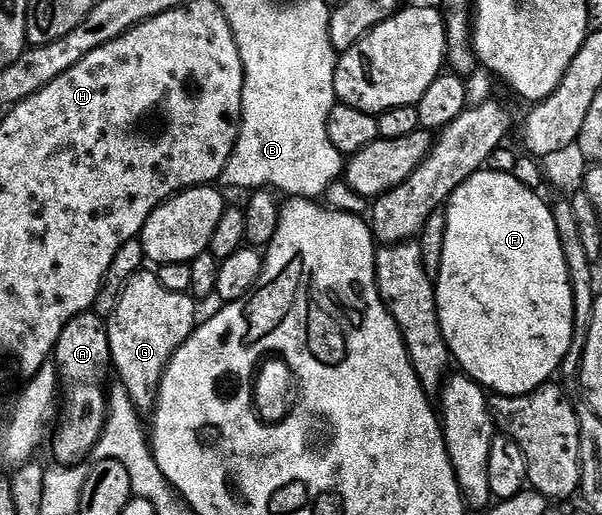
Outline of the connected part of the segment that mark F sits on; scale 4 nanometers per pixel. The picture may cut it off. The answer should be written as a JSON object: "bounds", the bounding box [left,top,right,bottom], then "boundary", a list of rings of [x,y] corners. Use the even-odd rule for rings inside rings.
{"bounds":[435,169,575,395],"boundary":[[[482,169],[475,172],[463,185],[459,185],[450,195],[445,216],[447,229],[443,241],[443,261],[435,276],[437,288],[437,312],[443,329],[443,337],[449,346],[449,354],[462,372],[485,388],[486,392],[499,395],[526,395],[544,387],[554,378],[553,374],[562,370],[567,353],[573,344],[573,324],[575,323],[575,305],[573,304],[573,282],[567,269],[567,261],[563,257],[563,245],[559,241],[559,233],[555,225],[553,207],[537,196],[532,187],[523,185],[512,173],[505,175],[501,171]]]}

